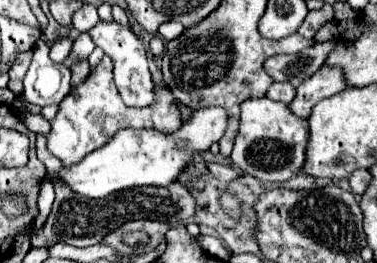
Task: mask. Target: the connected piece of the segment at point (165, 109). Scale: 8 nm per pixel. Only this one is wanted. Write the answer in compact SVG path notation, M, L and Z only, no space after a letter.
M103 57L101 63L97 65L97 69L87 77L87 81L83 85L79 85L75 91L71 91L59 103L59 113L51 121L51 131L47 135L47 147L57 159L61 159L63 167L77 165L77 161L81 161L81 157L85 157L87 153L101 147L117 129L153 127L163 133L171 133L171 131L179 129L179 125L181 125L181 111L165 83L159 85L159 101L155 101L153 105L141 107L141 109L129 109L121 101L121 95L115 87L111 59Z

